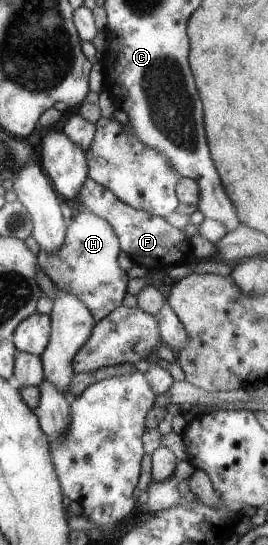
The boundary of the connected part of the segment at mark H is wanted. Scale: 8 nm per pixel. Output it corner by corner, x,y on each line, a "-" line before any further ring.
85,210
71,220
59,252
48,255
40,251
39,266
58,289
80,298
96,322
102,321
123,304
128,294
129,277
118,264
121,245
110,224
102,217

